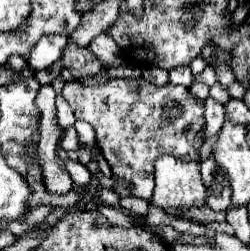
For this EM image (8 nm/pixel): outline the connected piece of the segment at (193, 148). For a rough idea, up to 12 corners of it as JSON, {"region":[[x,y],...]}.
{"region":[[143,78],[66,83],[114,191],[150,203],[156,157],[200,163],[204,101]]}

